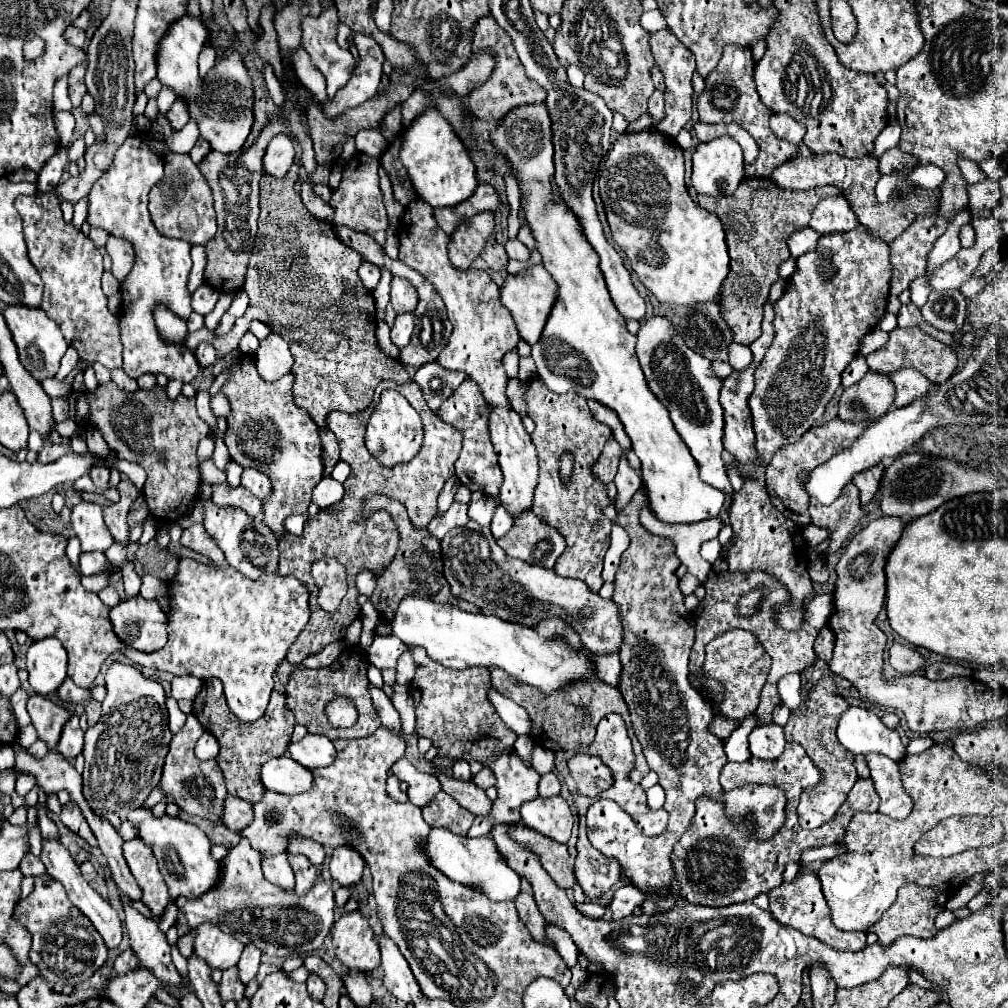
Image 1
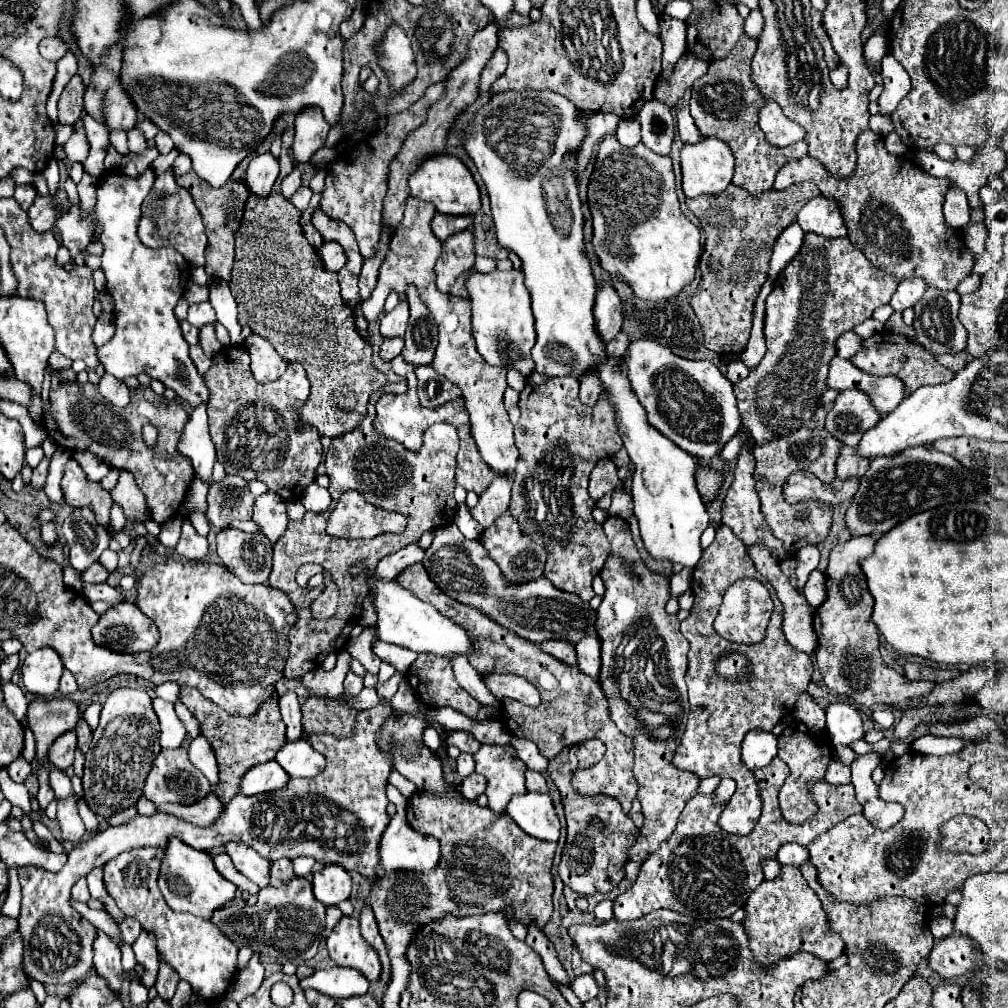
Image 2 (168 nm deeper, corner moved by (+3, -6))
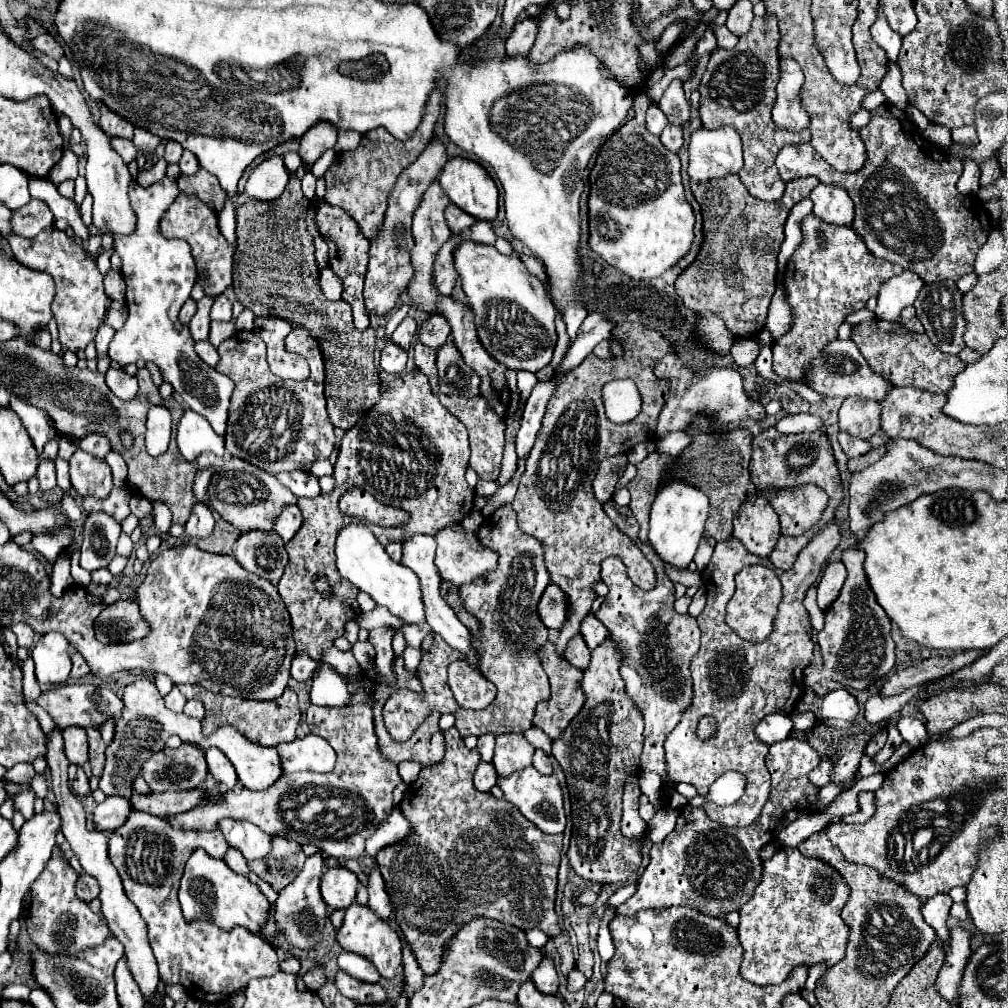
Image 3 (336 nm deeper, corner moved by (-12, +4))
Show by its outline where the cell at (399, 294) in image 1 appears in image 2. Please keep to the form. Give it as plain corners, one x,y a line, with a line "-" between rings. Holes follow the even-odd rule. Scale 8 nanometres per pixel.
400,301
392,311
384,313
384,317
380,319
380,333
384,339
386,337
404,337
406,323
408,323
408,303

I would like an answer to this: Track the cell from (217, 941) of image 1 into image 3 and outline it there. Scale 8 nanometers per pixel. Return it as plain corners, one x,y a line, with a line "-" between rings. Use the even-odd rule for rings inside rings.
131,813
125,825
109,837
111,863
123,879
127,897
137,905
149,927
149,943
155,953
159,975
165,983
183,985
191,997
203,1003
221,1003
231,993
247,987
255,977
271,977
279,971
275,949
261,935
245,927
225,931
211,921
187,921
181,913
177,889
185,861
197,847
207,849
211,857
223,857
229,849
221,831
175,831
161,817

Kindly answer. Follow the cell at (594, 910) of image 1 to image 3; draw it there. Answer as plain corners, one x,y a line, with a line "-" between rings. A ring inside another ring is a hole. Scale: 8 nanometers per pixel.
631,883
631,885
623,885
623,887
619,887
619,889
609,897
609,901
607,901
607,903
609,903
611,907
615,907
615,909
617,909
617,907
619,907
621,903
625,903
625,901
635,893
635,891
637,891
637,889
635,889
635,885
633,885
633,883

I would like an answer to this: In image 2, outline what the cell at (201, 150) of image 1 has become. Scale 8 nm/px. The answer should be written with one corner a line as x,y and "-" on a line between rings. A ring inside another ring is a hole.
180,153
178,157
176,157
176,161
174,161
174,165
172,165
174,169
174,173
176,173
176,177
180,177
180,175
184,175
184,173
188,173
190,169
192,169
192,163
190,163
190,157
188,155
184,155
184,153

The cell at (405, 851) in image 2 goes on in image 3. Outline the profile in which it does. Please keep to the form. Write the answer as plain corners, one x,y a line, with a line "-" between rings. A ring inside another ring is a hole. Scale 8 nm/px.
391,813
375,831
371,839
367,839
367,855
377,857
377,853
389,845
395,845
409,835
413,835
413,825
407,821
403,813

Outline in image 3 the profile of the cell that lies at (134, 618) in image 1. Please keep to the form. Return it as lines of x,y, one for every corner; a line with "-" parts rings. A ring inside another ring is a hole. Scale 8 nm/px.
119,599
107,605
95,619
95,633
101,643
123,643
137,641
149,635
151,627
139,611
135,599

